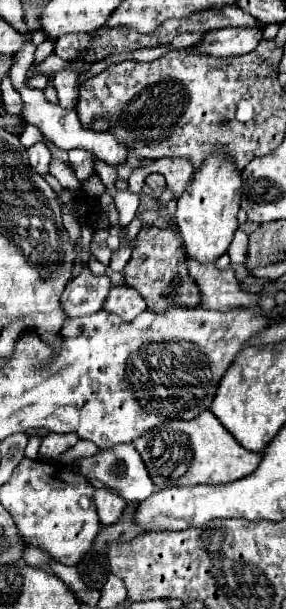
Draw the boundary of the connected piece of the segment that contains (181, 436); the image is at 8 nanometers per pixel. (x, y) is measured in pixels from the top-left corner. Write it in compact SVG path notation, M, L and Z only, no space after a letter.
M209 410L193 420L171 420L161 428L151 428L145 436L133 440L133 446L145 460L145 468L159 490L171 486L229 484L249 476L261 462L261 454L245 450Z

